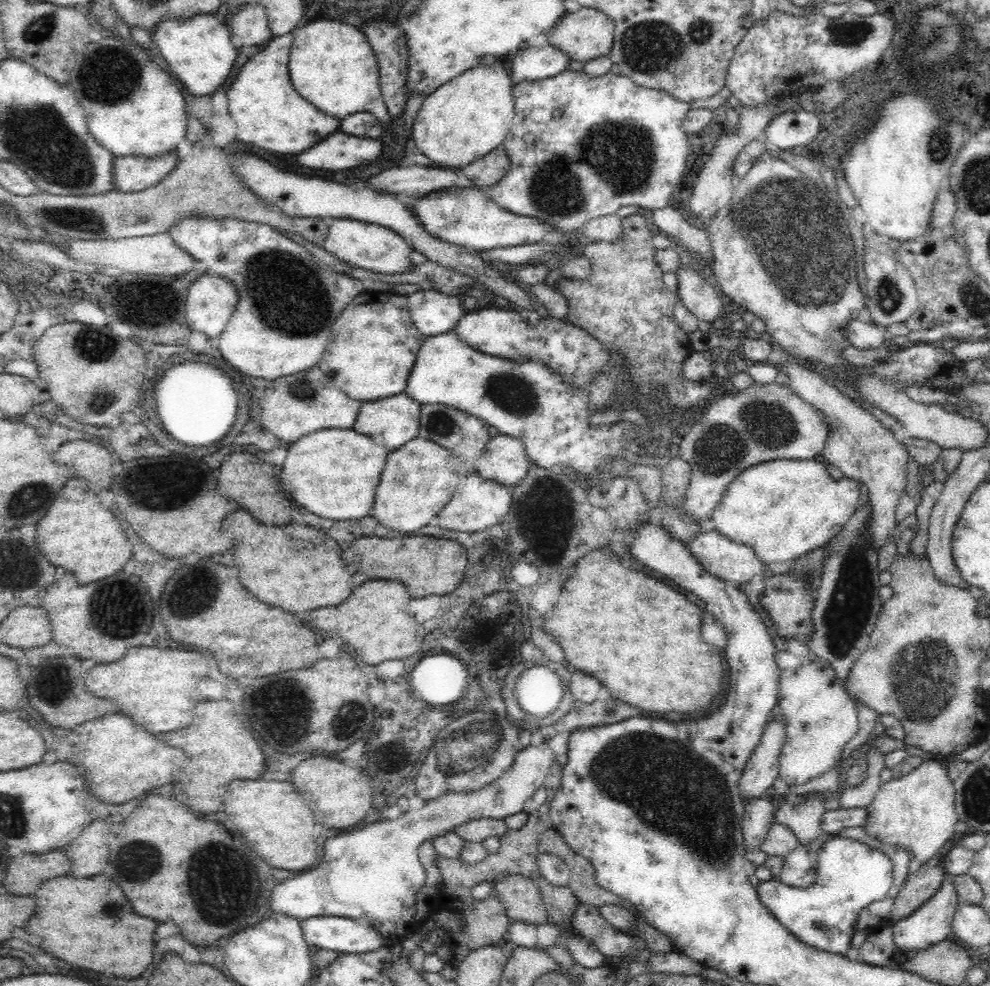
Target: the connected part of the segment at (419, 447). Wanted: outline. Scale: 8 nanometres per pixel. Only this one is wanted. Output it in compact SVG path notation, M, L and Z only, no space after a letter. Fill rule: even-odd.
M420 436L399 446L398 450L390 451L387 458L370 514L382 526L400 533L418 530L426 526L452 498L458 484L457 460L443 446Z

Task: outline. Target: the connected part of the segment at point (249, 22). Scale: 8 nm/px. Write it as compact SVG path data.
M255 1L242 6L242 9L227 21L231 35L242 39L244 47L264 44L273 39L268 27L265 8Z

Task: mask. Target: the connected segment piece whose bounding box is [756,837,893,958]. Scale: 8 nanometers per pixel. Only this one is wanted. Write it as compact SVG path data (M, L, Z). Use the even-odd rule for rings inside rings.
M834 837L827 840L818 854L818 876L806 888L788 886L780 880L760 881L756 887L762 904L776 917L798 941L818 951L842 955L847 958L851 941L857 932L854 928L859 914L871 903L886 898L893 883L893 864L880 849L851 838Z

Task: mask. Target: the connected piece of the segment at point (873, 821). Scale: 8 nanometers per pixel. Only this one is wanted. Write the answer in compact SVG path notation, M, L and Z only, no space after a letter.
M941 759L922 761L908 774L881 783L872 804L866 806L867 818L862 829L888 845L904 845L912 853L913 866L927 864L956 840L952 836L957 834L954 828L958 822L954 800L954 785Z

